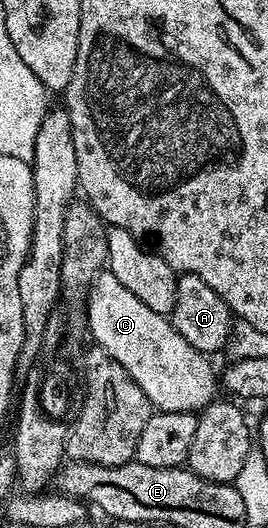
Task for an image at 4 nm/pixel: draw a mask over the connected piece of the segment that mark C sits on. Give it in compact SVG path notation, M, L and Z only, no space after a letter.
M102 270L93 280L87 292L88 300L89 332L93 335L92 343L107 354L111 354L111 358L115 358L119 366L123 366L123 370L127 370L131 378L135 378L139 390L147 394L156 411L197 414L213 403L219 392L219 376L216 371L213 373L213 368L209 365L210 357L195 350L195 346L191 346L191 342L187 342L187 338L183 338L183 334L175 330L169 316L155 314L151 306L139 302L139 298L135 298L135 294L131 294L131 290L127 290L127 286L123 286L123 282L119 282L119 278L115 278L115 274L111 274L108 270Z

